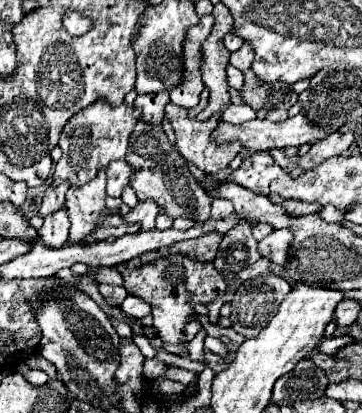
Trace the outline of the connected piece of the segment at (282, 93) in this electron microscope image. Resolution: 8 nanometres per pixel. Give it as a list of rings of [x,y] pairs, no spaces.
[[[247,70],[243,76],[245,76],[245,82],[243,82],[243,88],[239,94],[241,94],[243,104],[251,106],[255,112],[261,108],[289,110],[297,102],[297,94],[289,88],[283,90],[281,82],[263,82],[261,84],[261,80],[251,70]]]

